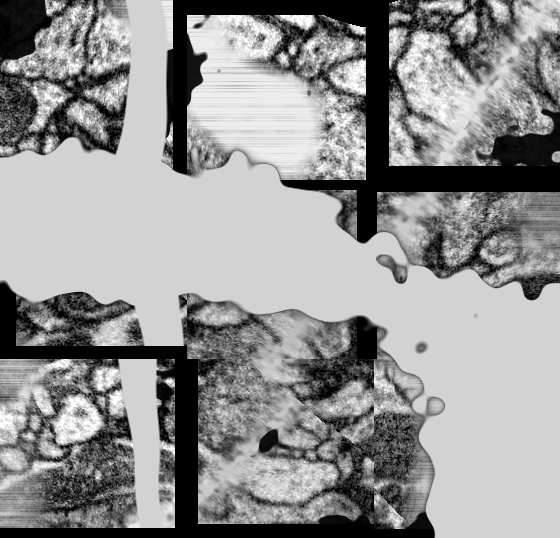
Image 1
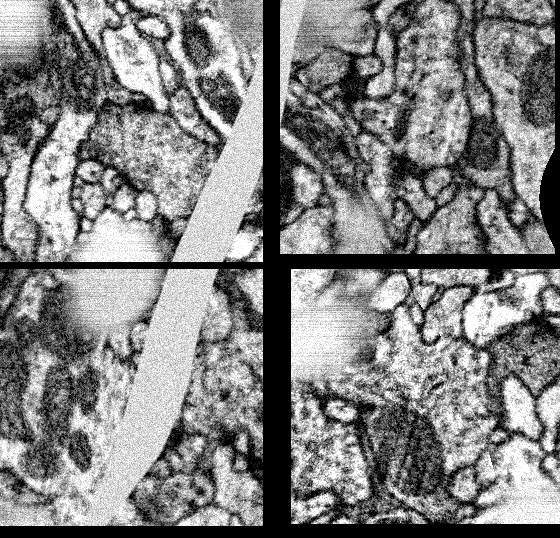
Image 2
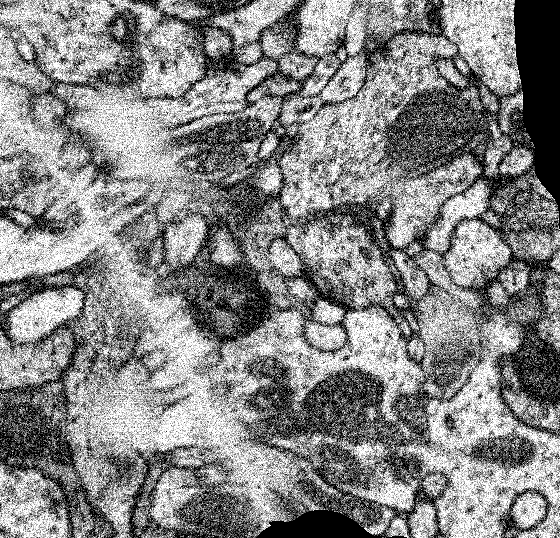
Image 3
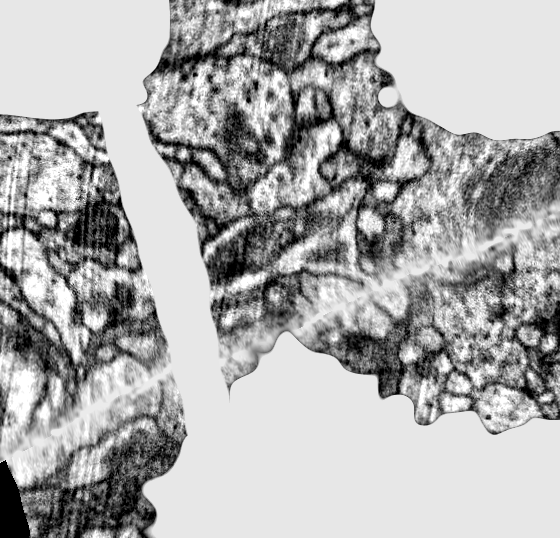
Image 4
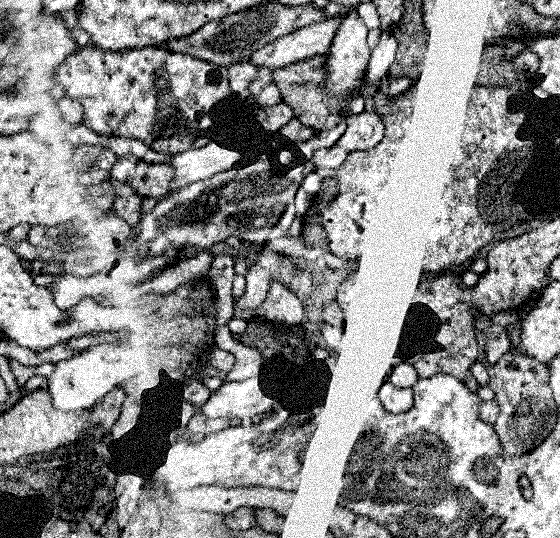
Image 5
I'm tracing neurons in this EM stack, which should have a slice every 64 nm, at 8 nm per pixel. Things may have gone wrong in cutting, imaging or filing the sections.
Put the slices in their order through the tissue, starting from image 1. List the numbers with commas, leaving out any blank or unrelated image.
1, 2, 4, 5, 3

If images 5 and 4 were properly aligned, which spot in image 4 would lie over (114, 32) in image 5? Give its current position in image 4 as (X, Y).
(176, 43)

